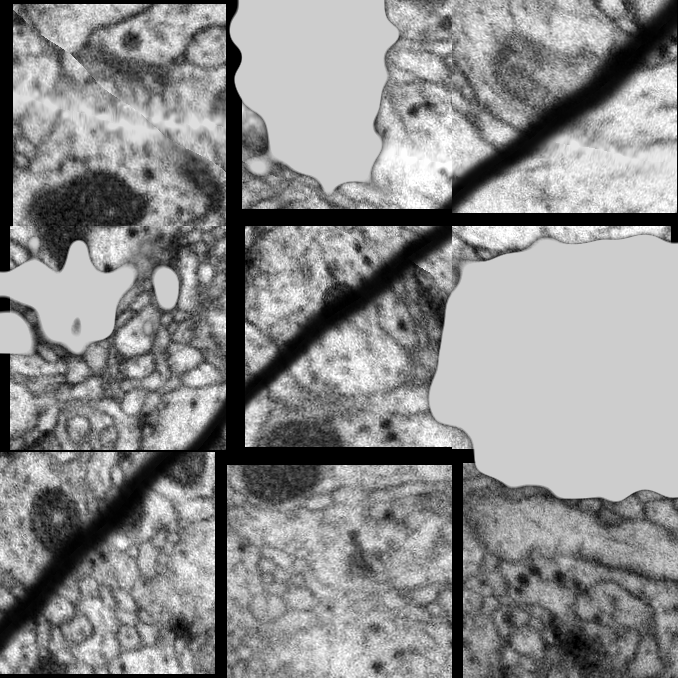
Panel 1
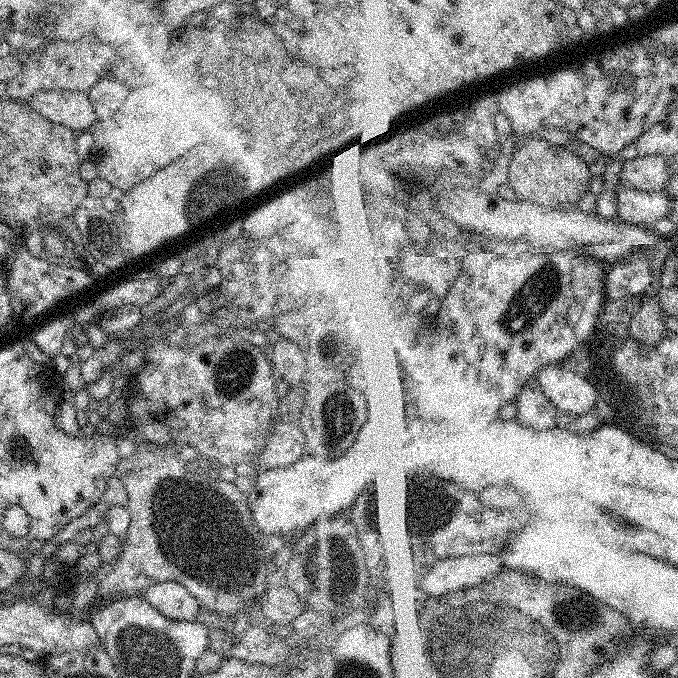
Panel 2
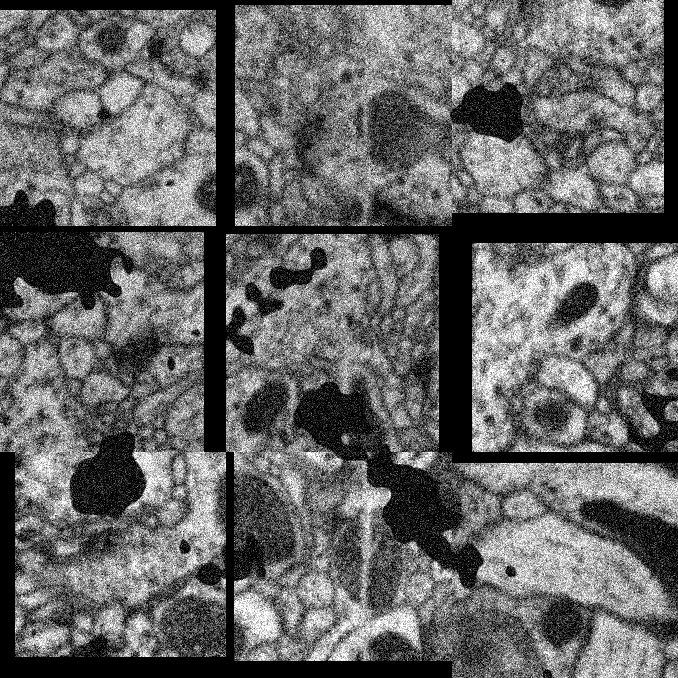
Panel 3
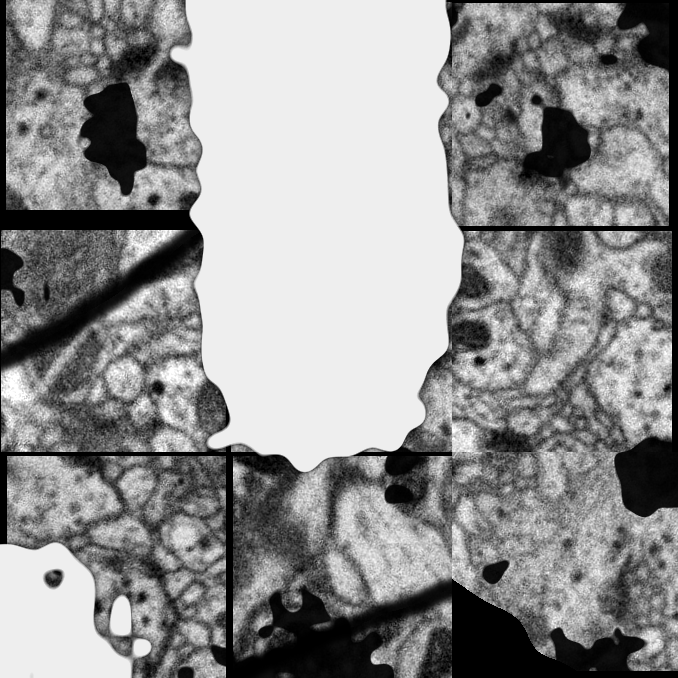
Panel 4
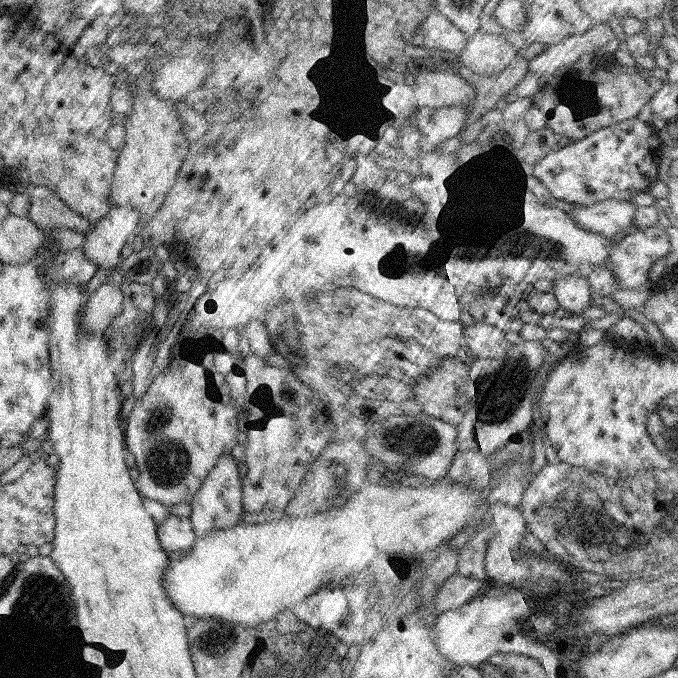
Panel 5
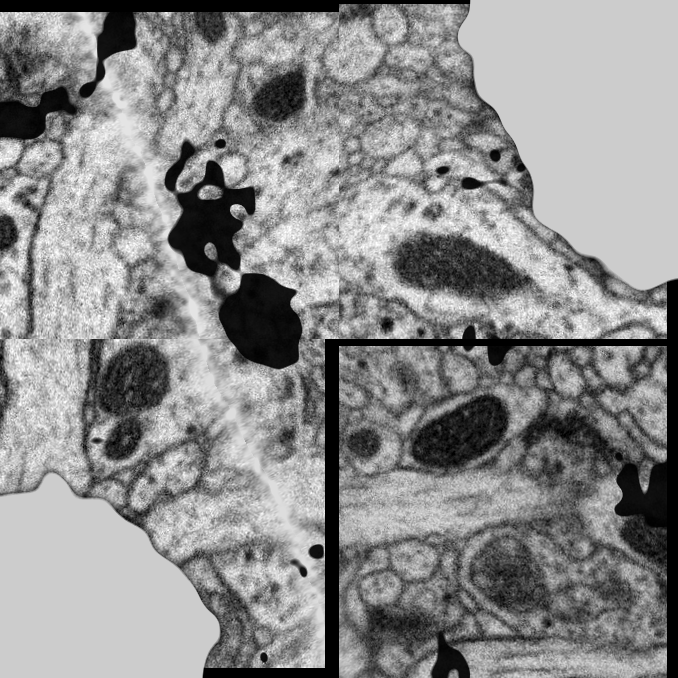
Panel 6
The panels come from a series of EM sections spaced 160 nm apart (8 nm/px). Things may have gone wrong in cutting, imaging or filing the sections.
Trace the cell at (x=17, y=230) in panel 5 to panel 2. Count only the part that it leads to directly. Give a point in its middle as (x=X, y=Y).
(x=647, y=173)

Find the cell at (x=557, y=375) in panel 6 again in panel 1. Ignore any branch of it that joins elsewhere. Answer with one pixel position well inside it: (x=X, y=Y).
(x=136, y=335)

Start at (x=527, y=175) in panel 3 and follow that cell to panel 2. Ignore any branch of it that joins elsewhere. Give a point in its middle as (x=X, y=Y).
(x=539, y=173)

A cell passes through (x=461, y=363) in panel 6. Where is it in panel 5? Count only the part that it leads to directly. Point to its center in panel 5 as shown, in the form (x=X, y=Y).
(x=487, y=341)

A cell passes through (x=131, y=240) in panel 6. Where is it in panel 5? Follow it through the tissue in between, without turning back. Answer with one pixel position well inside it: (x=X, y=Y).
(x=107, y=303)

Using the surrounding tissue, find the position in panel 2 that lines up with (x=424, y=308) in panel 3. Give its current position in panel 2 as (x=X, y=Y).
(x=435, y=287)

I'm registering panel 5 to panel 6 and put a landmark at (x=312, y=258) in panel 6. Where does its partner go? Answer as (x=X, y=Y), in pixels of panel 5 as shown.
(x=296, y=259)

